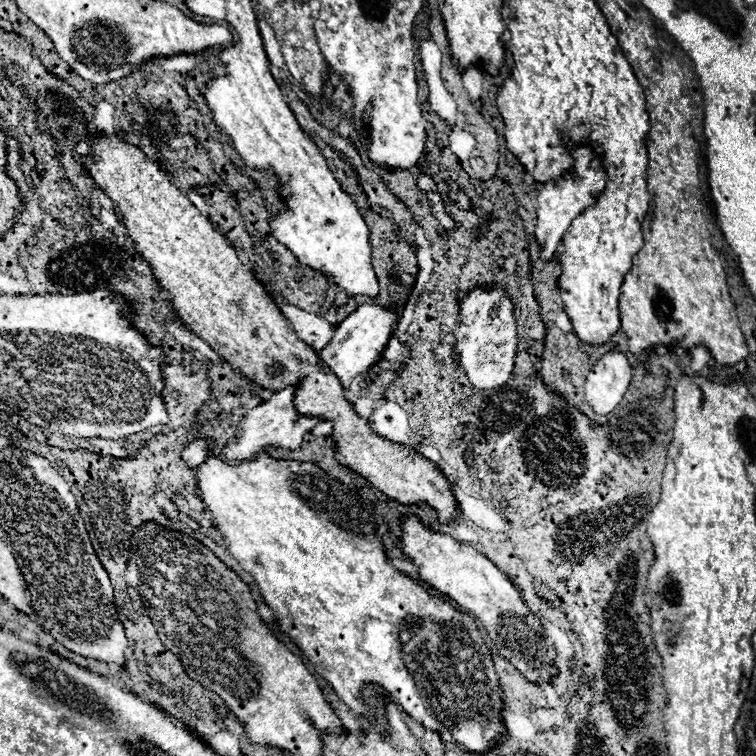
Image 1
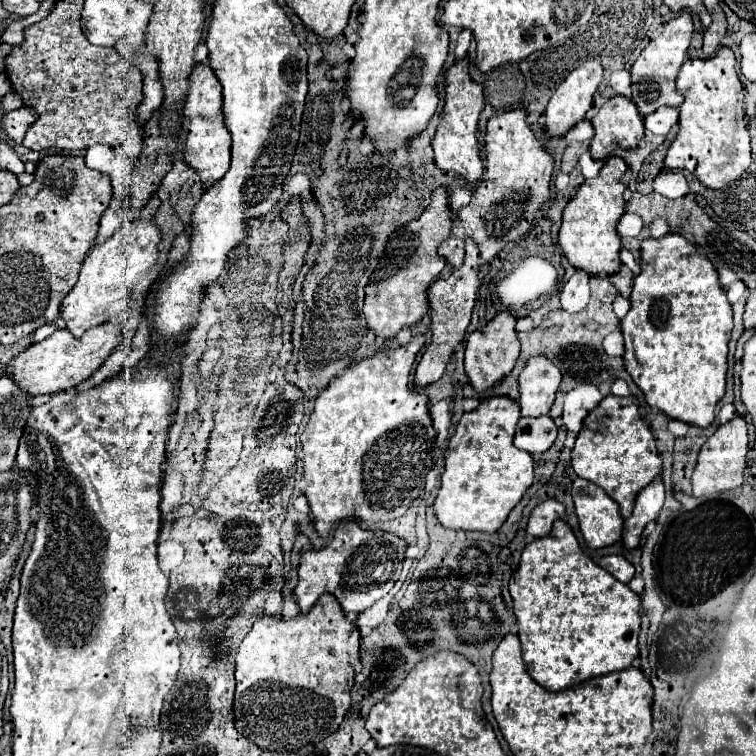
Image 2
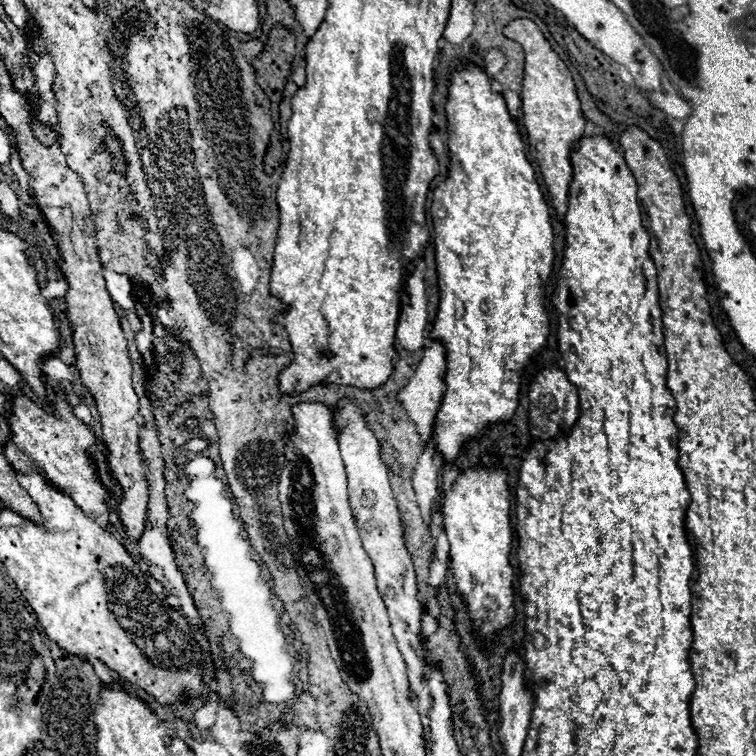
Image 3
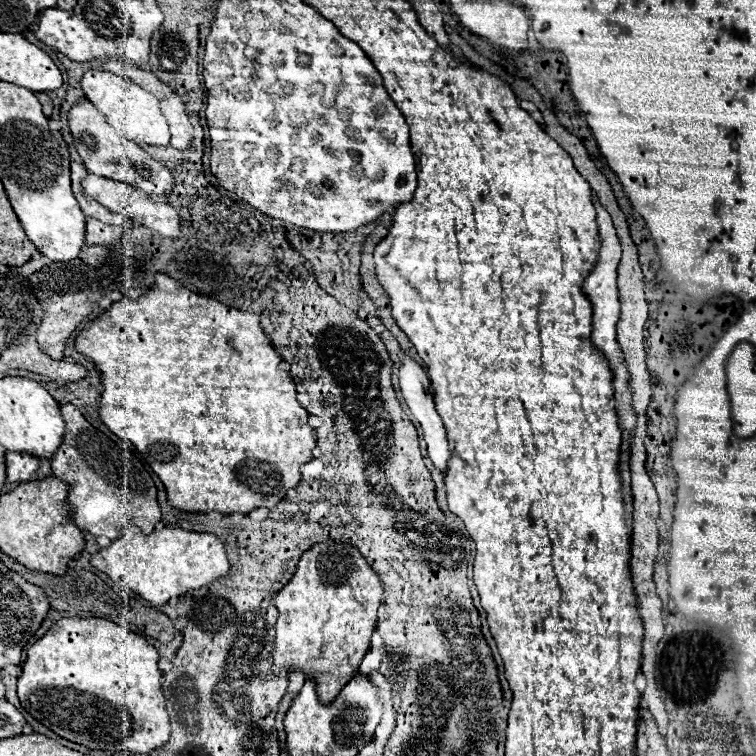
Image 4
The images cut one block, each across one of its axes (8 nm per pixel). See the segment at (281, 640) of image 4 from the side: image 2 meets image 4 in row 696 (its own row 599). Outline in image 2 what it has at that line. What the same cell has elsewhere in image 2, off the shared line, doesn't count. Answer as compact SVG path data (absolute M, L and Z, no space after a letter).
M332 594L320 596L308 614L300 614L292 620L266 616L254 622L236 654L236 730L258 748L270 752L292 752L336 732L350 708L350 688L354 686L354 660L358 658L358 646L360 632L354 622L346 620Z

